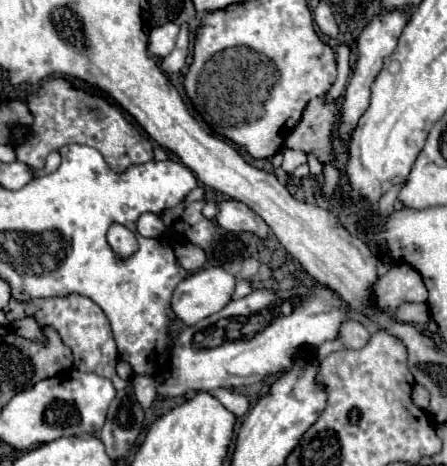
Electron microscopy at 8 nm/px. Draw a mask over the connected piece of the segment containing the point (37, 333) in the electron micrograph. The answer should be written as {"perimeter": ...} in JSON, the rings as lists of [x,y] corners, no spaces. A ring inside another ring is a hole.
{"perimeter":[[[27,316],[27,318],[15,320],[15,322],[13,322],[13,330],[15,330],[19,336],[23,336],[23,338],[45,342],[43,330],[41,330],[41,326],[37,324],[37,320],[35,320],[35,318],[29,318],[29,316]]]}

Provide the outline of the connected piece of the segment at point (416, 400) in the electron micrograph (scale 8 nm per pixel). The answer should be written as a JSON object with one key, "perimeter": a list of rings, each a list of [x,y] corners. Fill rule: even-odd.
{"perimeter":[[[421,384],[413,386],[413,396],[411,398],[413,398],[413,404],[417,404],[423,410],[429,406],[429,392]]]}

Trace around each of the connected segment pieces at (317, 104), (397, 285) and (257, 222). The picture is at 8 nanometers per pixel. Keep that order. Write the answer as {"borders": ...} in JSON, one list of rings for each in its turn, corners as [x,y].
{"borders":[[[[325,96],[313,98],[293,128],[293,132],[285,138],[285,146],[291,150],[301,150],[305,154],[315,154],[319,162],[333,162],[333,130],[337,124],[337,104],[325,102]]],[[[409,264],[391,266],[387,274],[375,280],[371,290],[373,304],[385,312],[395,312],[405,302],[427,302],[427,288]]],[[[221,200],[219,202],[219,214],[217,214],[217,224],[229,232],[251,232],[259,238],[269,238],[271,230],[269,226],[261,220],[261,216],[257,216],[249,206],[245,206],[243,202],[237,200]]]]}

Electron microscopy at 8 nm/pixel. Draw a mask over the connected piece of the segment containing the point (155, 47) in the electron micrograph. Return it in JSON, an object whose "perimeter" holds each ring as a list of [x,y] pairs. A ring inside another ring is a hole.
{"perimeter":[[[167,22],[159,28],[153,28],[149,34],[149,52],[153,56],[165,58],[173,48],[175,48],[175,38],[177,38],[177,24],[175,22]]]}

